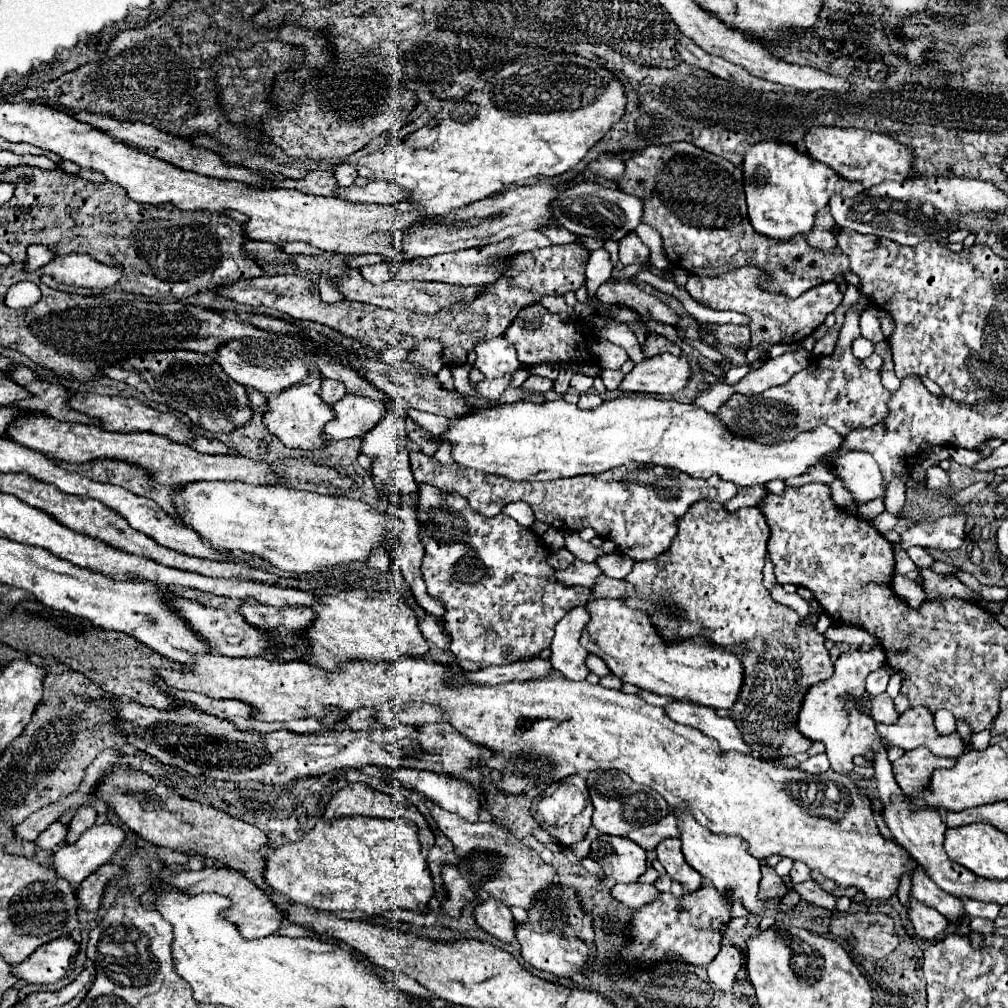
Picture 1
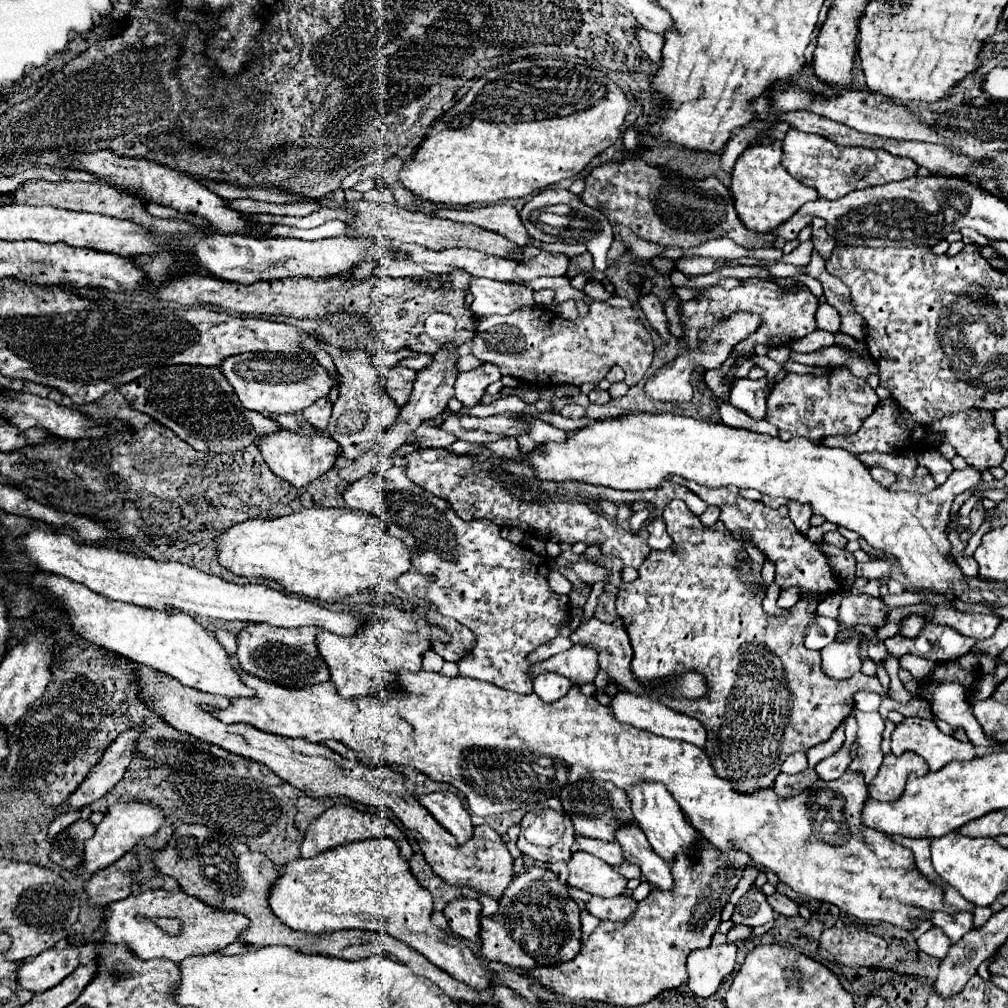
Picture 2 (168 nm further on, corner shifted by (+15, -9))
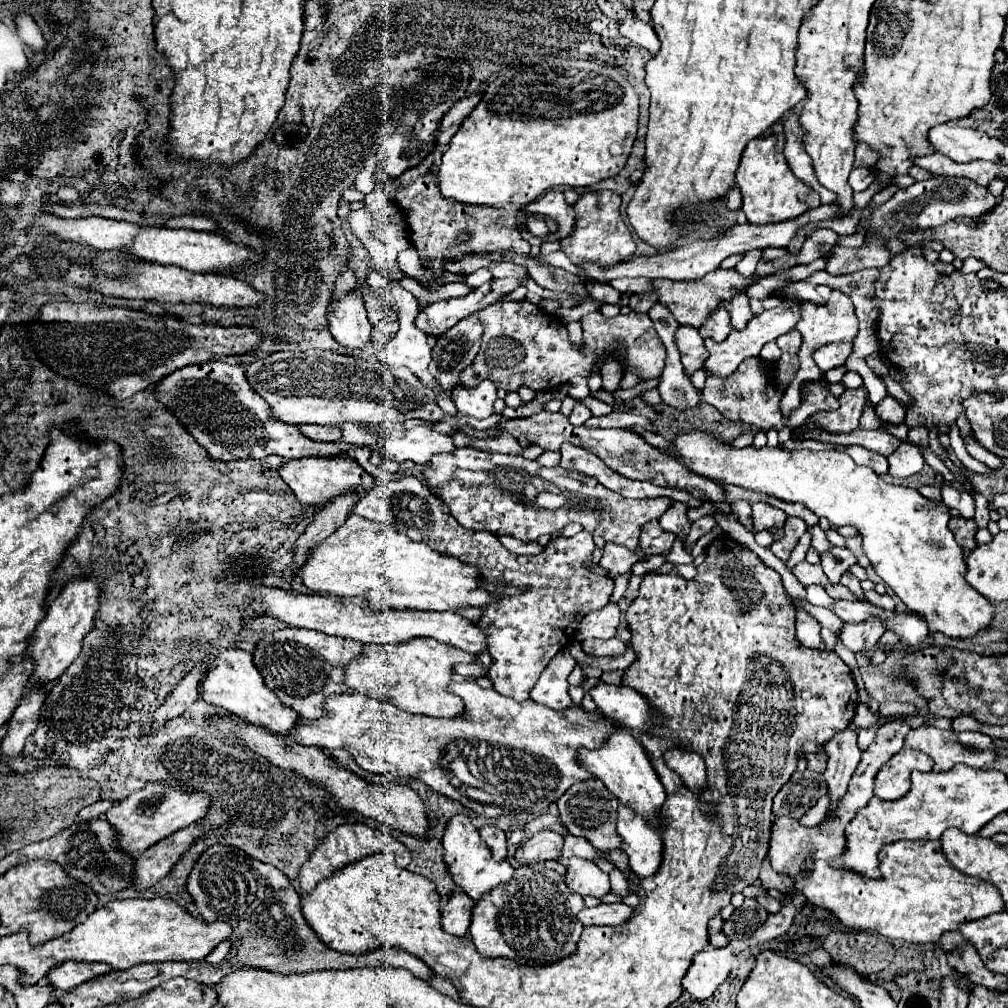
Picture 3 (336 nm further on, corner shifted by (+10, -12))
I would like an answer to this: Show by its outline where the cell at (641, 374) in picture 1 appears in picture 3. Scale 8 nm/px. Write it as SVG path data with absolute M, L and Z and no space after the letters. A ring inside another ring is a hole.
M785 300L783 306L779 308L773 308L773 310L765 310L761 316L753 316L753 320L749 320L749 324L743 328L743 330L737 330L737 328L731 328L729 336L723 340L723 342L715 342L713 338L705 338L705 348L709 352L709 358L705 360L703 364L703 370L707 376L731 376L737 366L745 360L745 358L751 358L751 356L759 356L761 352L761 346L765 342L771 342L775 340L777 336L781 334L787 334L795 324L799 322L799 308L793 308L793 302L791 300Z

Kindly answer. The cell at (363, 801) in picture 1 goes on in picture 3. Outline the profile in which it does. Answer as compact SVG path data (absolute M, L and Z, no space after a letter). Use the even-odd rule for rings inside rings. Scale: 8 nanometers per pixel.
M343 824L343 826L337 826L333 832L329 832L329 836L325 836L325 840L321 840L321 844L315 848L313 856L309 856L309 860L301 866L299 870L299 894L305 894L309 890L315 888L315 884L327 876L331 876L335 870L343 868L345 864L349 862L355 862L355 858L363 858L363 856L369 856L369 854L375 854L375 852L393 852L395 854L395 860L401 868L407 868L407 864L411 862L411 852L393 836L381 832L381 830L375 830L375 828L369 828L365 824Z

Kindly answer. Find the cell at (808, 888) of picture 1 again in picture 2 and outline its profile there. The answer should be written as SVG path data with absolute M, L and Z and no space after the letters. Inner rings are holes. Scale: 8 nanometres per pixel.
M772 893L768 897L768 903L772 905L772 909L780 915L786 915L786 917L792 917L792 915L798 915L798 905L794 901L790 901L786 895L780 895L780 893Z

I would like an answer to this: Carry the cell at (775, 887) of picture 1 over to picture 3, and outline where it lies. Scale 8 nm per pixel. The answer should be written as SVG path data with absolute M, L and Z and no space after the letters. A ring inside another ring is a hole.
M745 898L743 906L733 912L733 916L725 922L723 932L729 940L741 940L749 938L765 920L767 920L765 908L755 898Z

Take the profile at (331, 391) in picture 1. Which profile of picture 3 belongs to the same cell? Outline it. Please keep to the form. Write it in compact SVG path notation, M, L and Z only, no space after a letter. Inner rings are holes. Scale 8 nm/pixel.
M301 424L299 430L301 430L301 434L305 434L307 438L319 440L319 442L337 442L337 440L341 440L341 430L339 430L339 428L331 428L331 426Z

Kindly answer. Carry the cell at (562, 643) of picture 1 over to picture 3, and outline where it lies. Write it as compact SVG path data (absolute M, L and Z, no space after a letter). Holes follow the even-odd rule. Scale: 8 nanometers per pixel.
M561 652L559 656L555 656L549 666L545 668L545 672L541 674L539 682L535 684L531 698L543 706L549 706L553 710L565 710L569 708L571 696L569 696L569 674L575 668L575 660L571 654Z

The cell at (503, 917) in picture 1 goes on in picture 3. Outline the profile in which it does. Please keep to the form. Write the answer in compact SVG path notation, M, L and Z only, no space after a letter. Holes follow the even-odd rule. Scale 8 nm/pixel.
M461 890L453 892L447 906L441 912L443 930L453 936L465 936L469 932L473 904L475 902L465 892L461 892Z

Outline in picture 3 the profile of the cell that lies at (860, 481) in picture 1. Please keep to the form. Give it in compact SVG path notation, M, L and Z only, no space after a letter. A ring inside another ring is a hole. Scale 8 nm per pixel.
M687 432L677 434L671 440L673 450L661 450L679 464L685 464L691 472L705 476L723 486L739 486L745 490L761 492L785 502L799 502L805 504L813 514L819 518L827 518L833 528L839 526L855 526L863 538L863 552L871 560L875 572L885 580L885 584L907 604L909 610L921 614L929 622L929 632L943 632L949 638L965 638L973 636L981 628L987 628L993 616L991 602L981 596L969 582L965 582L965 556L961 546L957 544L953 532L949 530L949 508L945 502L935 502L921 496L913 488L887 484L881 480L871 468L857 466L853 458L843 450L827 450L827 452L813 452L813 450L783 450L783 448L735 448L733 444L725 444L717 440L715 434L709 432Z

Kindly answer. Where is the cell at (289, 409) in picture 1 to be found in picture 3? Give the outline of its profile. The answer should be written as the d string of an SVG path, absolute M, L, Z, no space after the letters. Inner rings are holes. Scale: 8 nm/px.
M309 456L309 458L285 460L279 468L279 476L295 492L301 504L317 504L317 506L323 506L337 494L351 492L351 490L367 492L373 486L373 478L349 456L329 456L329 458Z

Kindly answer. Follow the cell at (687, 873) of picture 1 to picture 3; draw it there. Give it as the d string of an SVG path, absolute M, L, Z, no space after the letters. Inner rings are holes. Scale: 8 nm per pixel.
M619 806L617 834L623 838L619 850L627 856L627 868L639 878L653 876L661 866L663 856L663 842L657 834L647 828L641 816L625 806Z

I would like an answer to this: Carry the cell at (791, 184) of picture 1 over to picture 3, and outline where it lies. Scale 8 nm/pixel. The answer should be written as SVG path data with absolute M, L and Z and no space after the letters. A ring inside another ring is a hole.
M767 134L765 138L751 140L741 156L741 164L739 164L735 182L743 194L741 210L745 212L747 220L751 224L763 226L763 224L785 222L785 220L797 218L799 214L803 214L811 208L817 208L821 204L819 194L793 176L787 160L783 156L783 146L785 146L785 138L781 134Z

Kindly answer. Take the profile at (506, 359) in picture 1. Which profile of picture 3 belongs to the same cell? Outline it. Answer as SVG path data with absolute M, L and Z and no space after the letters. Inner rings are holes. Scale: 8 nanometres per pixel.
M483 380L477 388L457 386L453 392L453 402L461 414L473 418L487 418L493 414L493 402L497 400L497 388L491 380Z

